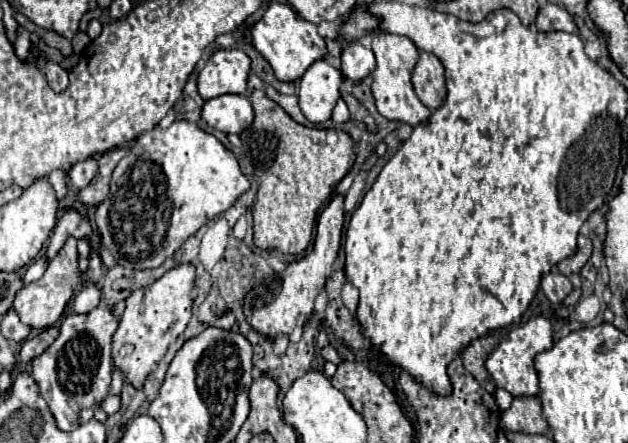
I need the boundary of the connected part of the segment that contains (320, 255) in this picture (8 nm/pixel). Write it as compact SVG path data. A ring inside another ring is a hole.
M335 195L329 205L323 209L323 213L317 219L317 233L313 251L305 257L289 263L277 277L269 277L261 281L257 287L249 291L245 297L245 315L251 327L267 337L277 337L279 333L291 335L291 331L299 325L305 325L307 319L313 313L313 301L325 287L327 277L333 271L333 261L337 259L339 245L341 245L341 229L345 221L345 207L343 207L345 195Z

